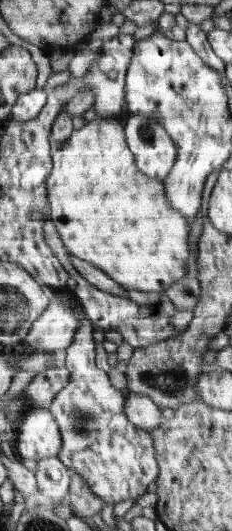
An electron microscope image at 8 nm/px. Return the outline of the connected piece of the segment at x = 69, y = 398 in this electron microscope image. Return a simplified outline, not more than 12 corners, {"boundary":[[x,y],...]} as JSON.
{"boundary":[[82,314],[49,407],[70,471],[116,505],[160,474]]}

